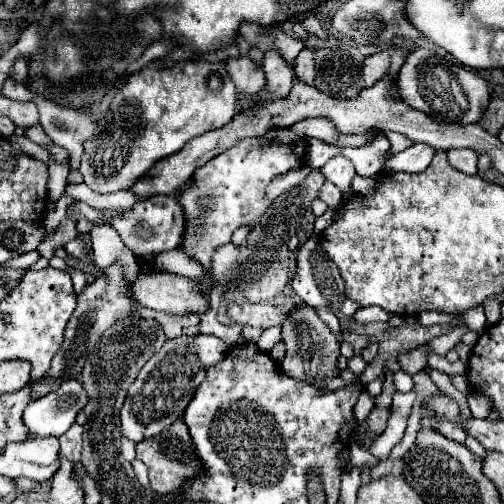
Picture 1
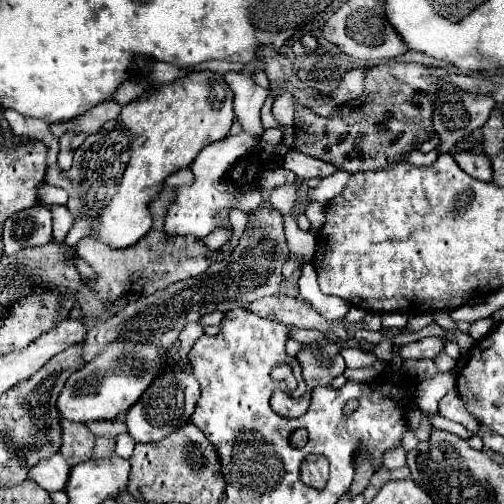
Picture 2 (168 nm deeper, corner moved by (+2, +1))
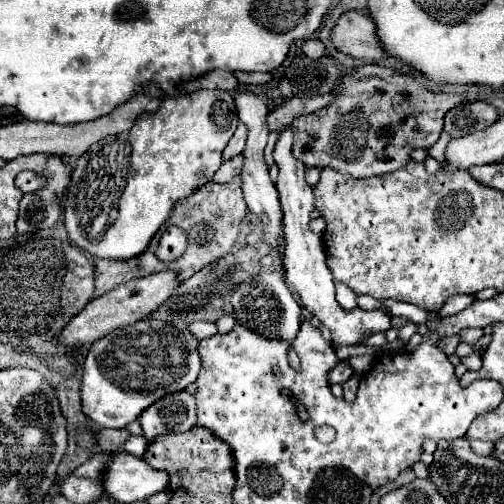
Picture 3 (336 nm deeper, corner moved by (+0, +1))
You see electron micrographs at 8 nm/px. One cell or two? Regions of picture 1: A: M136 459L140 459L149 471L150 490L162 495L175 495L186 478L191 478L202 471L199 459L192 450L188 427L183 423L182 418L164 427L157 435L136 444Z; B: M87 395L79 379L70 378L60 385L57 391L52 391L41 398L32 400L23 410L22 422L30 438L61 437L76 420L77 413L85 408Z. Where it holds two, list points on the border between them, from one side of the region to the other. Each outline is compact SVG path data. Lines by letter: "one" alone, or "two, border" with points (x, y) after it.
A: one
B: one

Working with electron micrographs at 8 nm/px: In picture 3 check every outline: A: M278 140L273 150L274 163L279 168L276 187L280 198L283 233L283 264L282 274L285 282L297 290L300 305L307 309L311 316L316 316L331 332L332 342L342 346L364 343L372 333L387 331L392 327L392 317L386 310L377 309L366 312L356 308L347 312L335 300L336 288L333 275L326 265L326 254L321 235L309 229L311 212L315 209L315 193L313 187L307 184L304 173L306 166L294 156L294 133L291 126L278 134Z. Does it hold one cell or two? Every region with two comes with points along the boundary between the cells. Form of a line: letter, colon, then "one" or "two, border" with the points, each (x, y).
A: one

